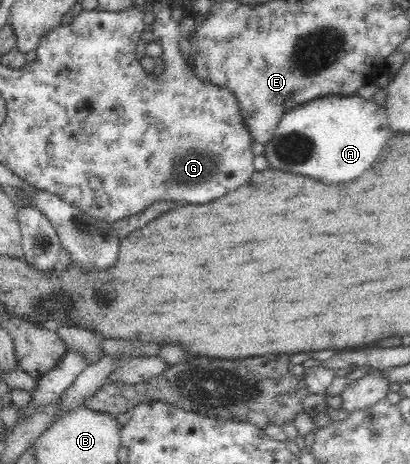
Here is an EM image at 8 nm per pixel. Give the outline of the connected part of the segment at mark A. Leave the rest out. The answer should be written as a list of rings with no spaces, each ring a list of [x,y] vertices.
[[[330,95],[298,105],[282,115],[276,131],[264,145],[271,169],[306,175],[322,183],[340,183],[360,177],[378,157],[392,130],[386,108],[353,95]]]

